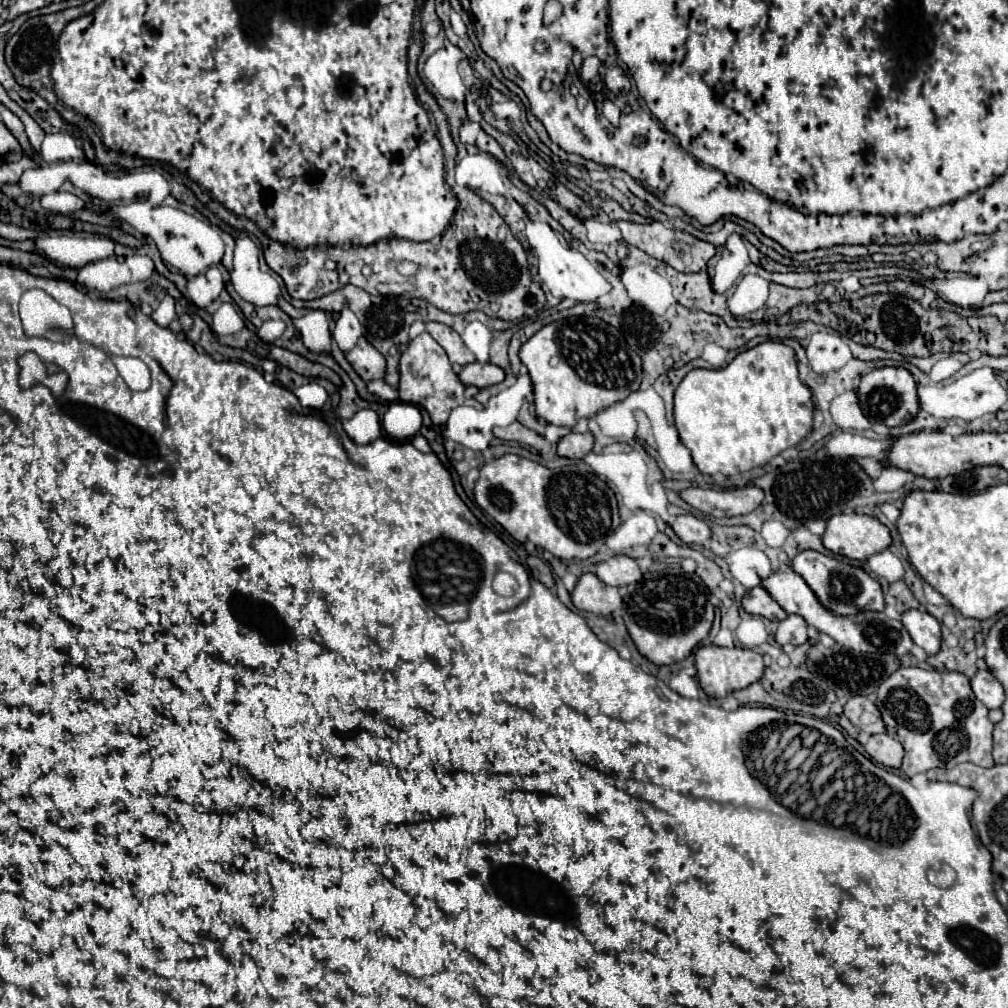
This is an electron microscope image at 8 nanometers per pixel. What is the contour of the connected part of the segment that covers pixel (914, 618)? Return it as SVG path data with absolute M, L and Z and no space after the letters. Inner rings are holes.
M912 609L912 611L906 611L902 615L902 625L906 627L906 631L910 633L912 641L922 647L928 655L936 655L938 649L940 649L940 643L942 643L942 637L940 637L940 623L930 615L930 613L924 613L920 609Z

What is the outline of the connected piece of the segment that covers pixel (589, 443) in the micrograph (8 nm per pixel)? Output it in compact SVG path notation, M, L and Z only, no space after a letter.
M568 433L558 441L558 455L568 459L582 459L594 447L594 435L588 433Z

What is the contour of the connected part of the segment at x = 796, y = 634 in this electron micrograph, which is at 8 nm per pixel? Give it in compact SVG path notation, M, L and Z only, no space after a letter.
M788 615L778 625L776 641L780 645L804 645L808 641L808 625L806 625L806 621L800 615Z

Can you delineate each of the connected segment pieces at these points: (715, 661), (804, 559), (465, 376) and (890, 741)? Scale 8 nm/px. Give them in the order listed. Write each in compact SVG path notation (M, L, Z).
M708 645L708 647L696 649L696 669L698 669L696 677L698 677L698 683L704 689L704 693L708 697L722 699L736 689L744 689L744 687L756 683L762 677L764 659L762 659L760 653L756 653L752 649L744 649L744 647L728 649L728 647Z
M802 551L794 557L792 569L802 575L802 579L810 585L816 593L820 603L838 615L850 615L858 611L882 611L884 609L884 595L882 587L876 579L872 579L864 569L842 563L836 557L822 555L818 551Z
M470 363L462 369L460 381L464 385L474 385L478 389L496 385L504 381L504 371L492 363Z
M886 733L884 735L872 735L864 747L870 753L870 757L884 767L898 769L902 765L904 747L892 735L886 735Z

